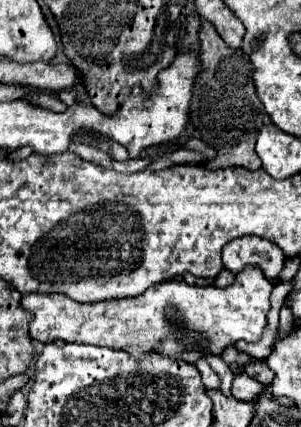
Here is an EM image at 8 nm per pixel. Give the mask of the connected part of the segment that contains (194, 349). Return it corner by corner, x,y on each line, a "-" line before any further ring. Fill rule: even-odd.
246,266
240,274
236,274
234,284
226,288
218,286
192,286
184,280
164,280
150,286
144,294
122,300
102,300
92,304
80,304
62,294
22,294
22,308
34,314
30,322
30,336
38,342
54,342
66,340
74,344
94,344
108,348
122,348
132,356
142,356
144,352
156,350
166,356
176,356
176,360
186,360
194,364
204,354
220,354
224,346
230,346
238,340
258,342
268,324
270,310
270,294
274,288
274,280
264,276
262,268

